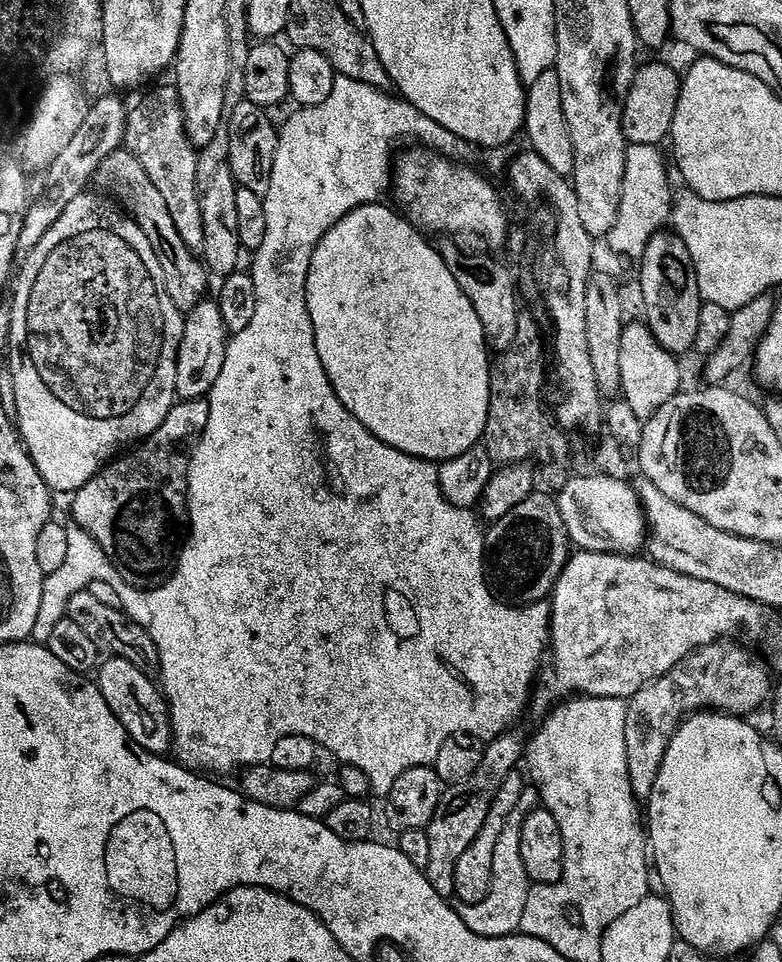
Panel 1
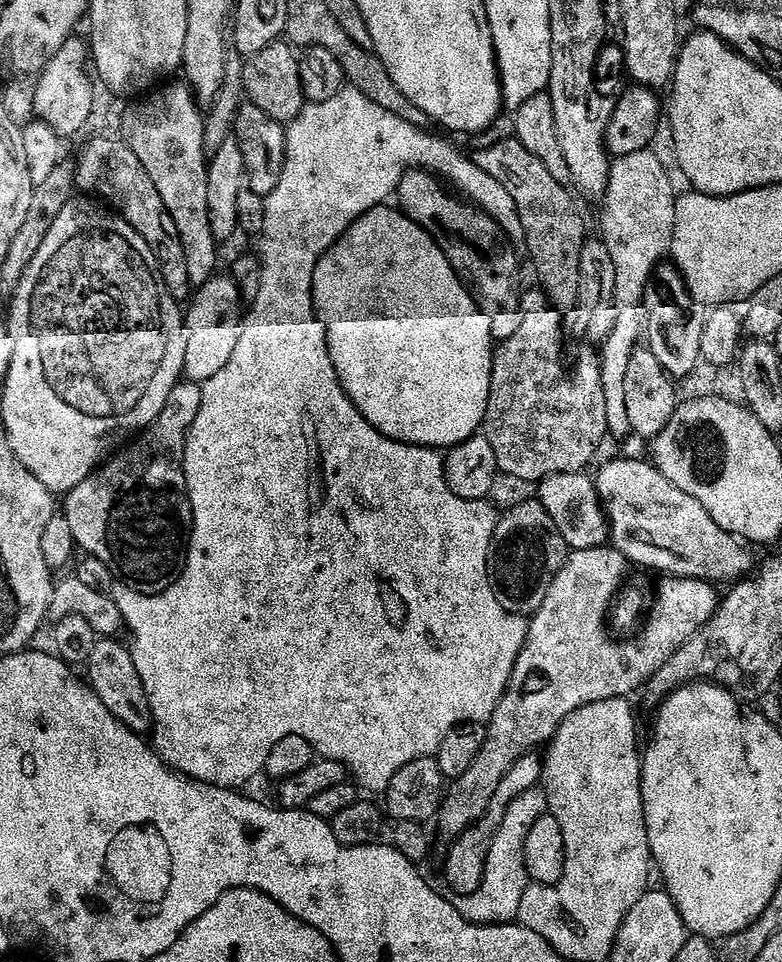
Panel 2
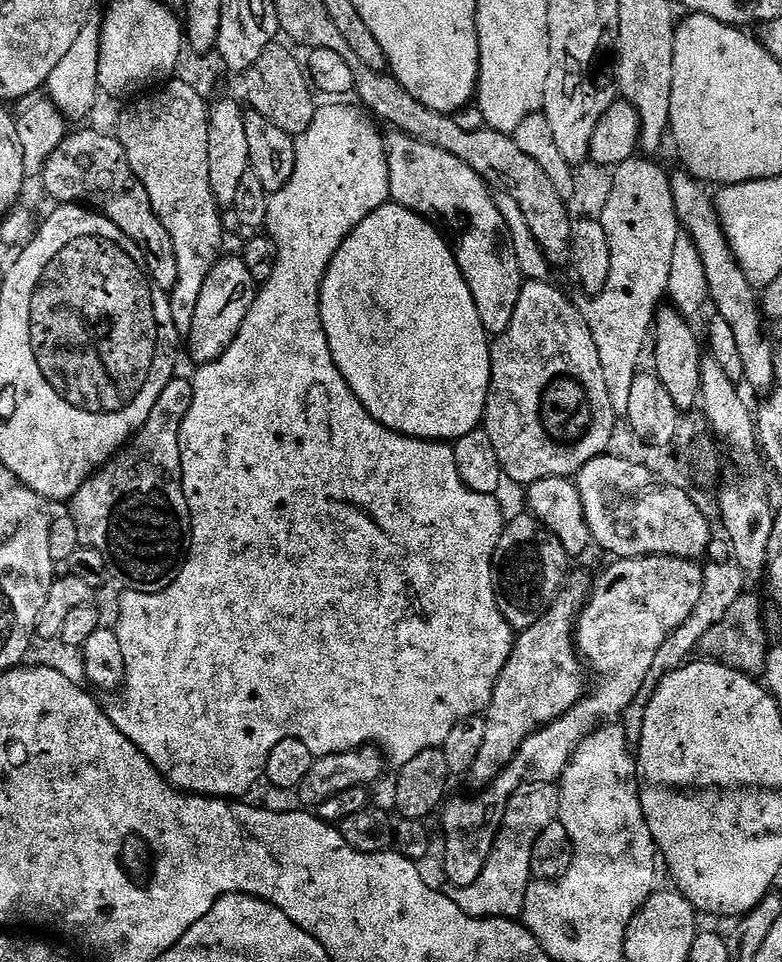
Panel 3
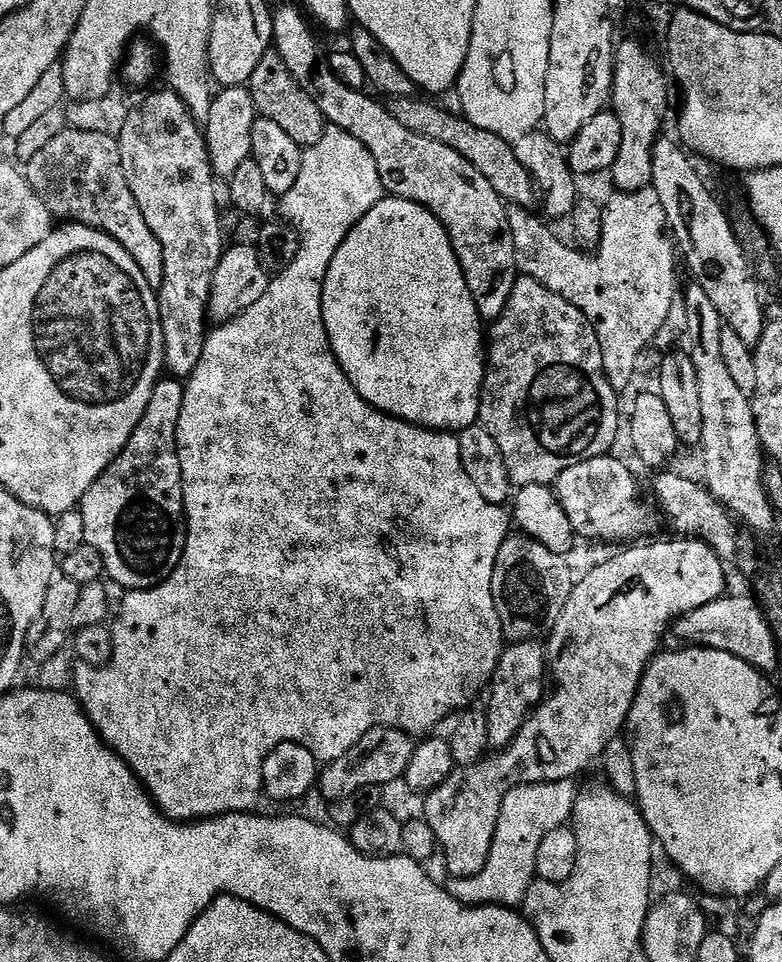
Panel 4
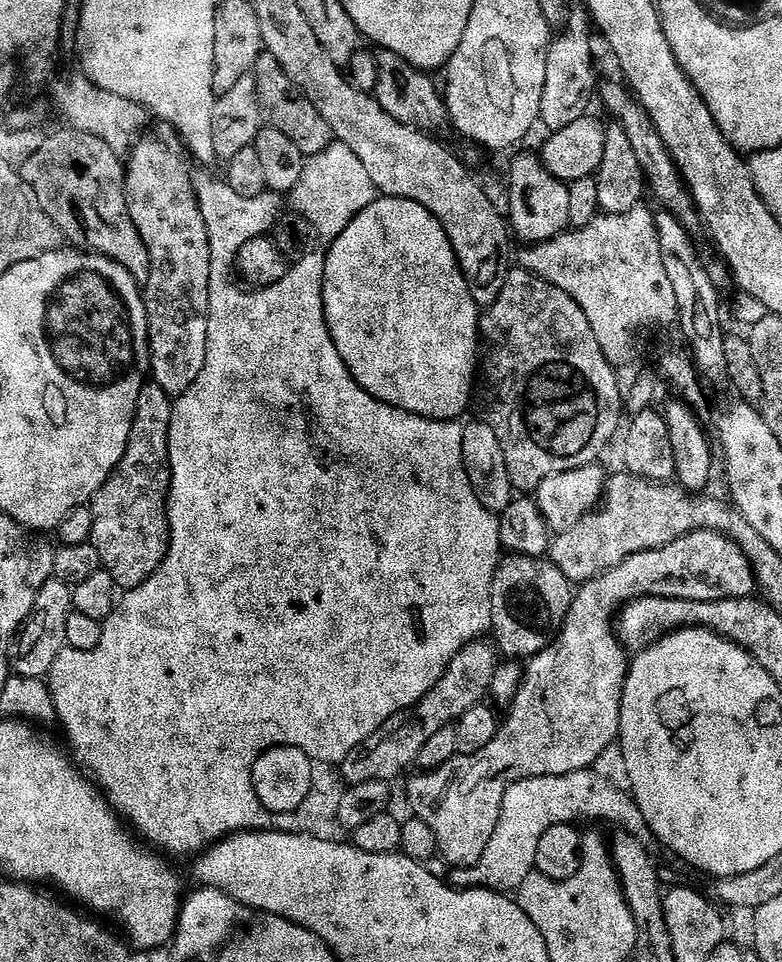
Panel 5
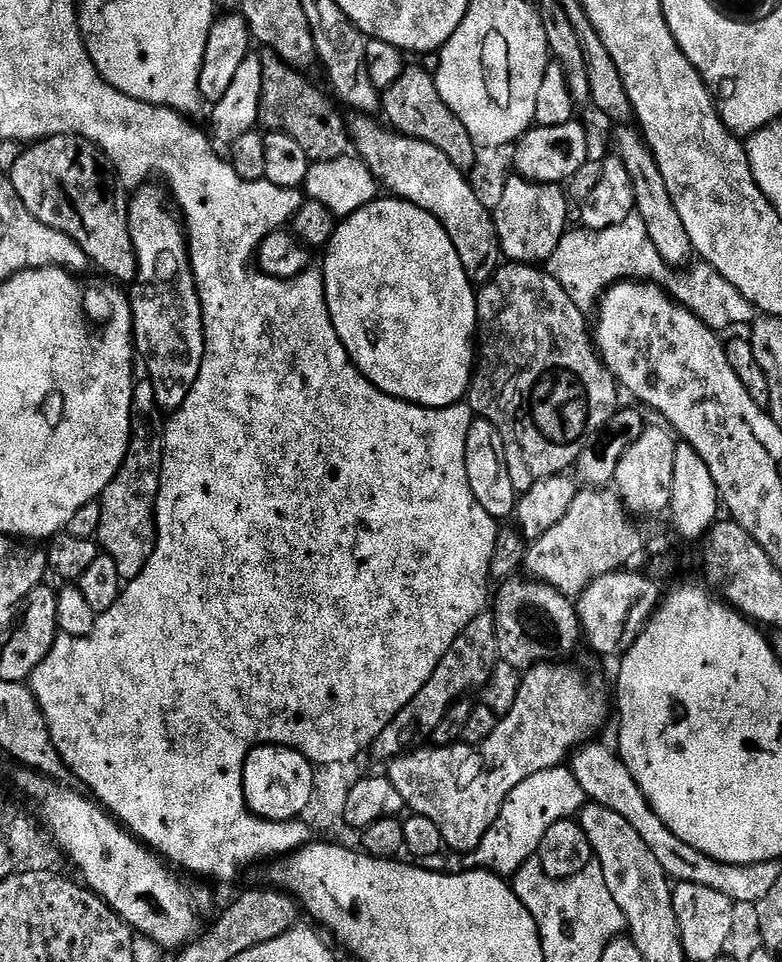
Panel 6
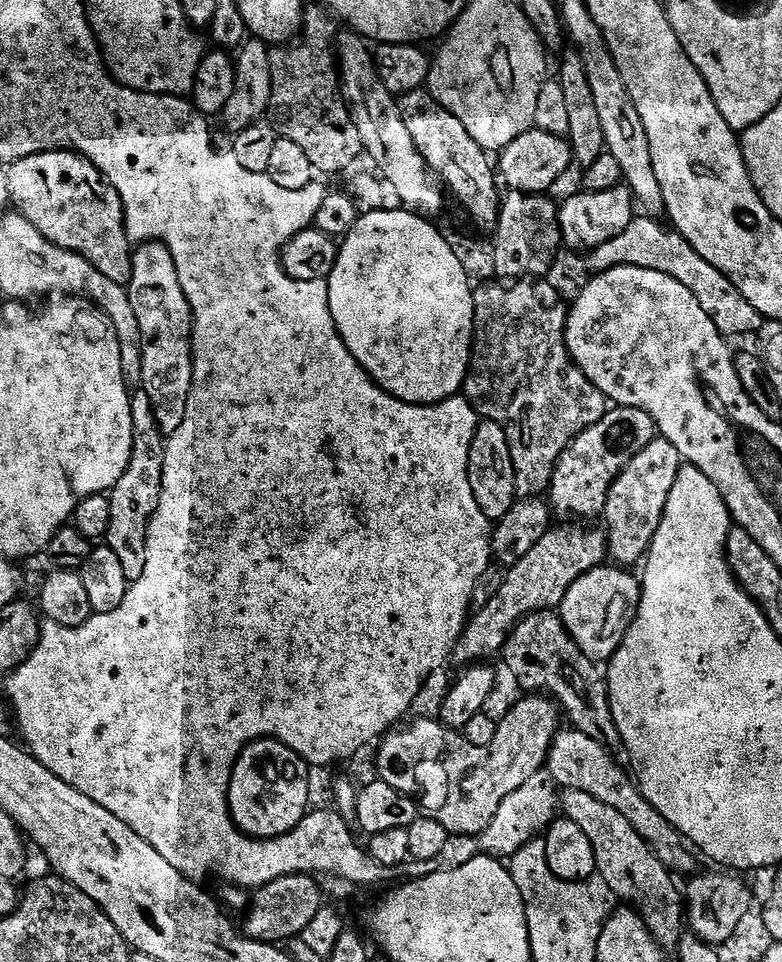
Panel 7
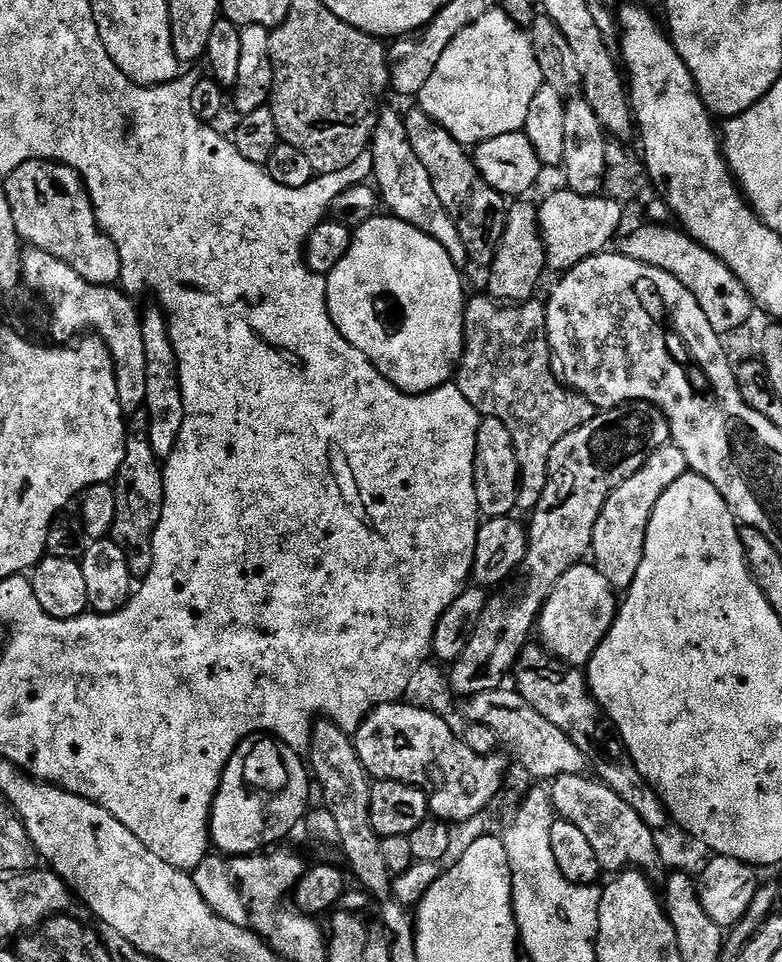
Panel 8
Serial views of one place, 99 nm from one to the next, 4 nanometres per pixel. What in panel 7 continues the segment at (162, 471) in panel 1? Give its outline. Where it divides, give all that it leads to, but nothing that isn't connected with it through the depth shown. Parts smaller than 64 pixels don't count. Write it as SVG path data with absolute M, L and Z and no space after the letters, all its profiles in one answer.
M136 390L131 393L131 398L134 446L130 462L126 466L126 474L118 478L110 493L110 530L106 537L106 547L118 554L129 582L142 578L142 570L146 570L146 534L150 518L158 506L158 498L162 494L162 466L166 443L166 434L158 426L158 418L154 418L154 406L150 406L147 394L143 390Z

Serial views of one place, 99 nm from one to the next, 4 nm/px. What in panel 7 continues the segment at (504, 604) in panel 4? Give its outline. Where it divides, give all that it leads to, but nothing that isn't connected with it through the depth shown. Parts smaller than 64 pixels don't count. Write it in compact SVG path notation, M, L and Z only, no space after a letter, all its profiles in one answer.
M537 610L531 612L516 623L516 627L508 633L508 640L504 643L502 661L510 671L516 675L516 680L528 694L543 694L551 698L558 705L559 711L565 717L572 719L571 727L577 732L594 738L594 742L603 744L612 750L620 744L620 731L614 722L614 714L608 697L608 682L601 665L595 660L586 658L582 650L574 642L574 638L566 630L559 611Z

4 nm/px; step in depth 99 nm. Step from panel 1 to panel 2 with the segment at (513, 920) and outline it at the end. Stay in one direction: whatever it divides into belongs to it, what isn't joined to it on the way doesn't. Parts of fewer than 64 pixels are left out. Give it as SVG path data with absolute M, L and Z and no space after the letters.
M543 787L526 790L526 794L518 794L518 798L510 802L510 810L506 810L506 818L502 818L498 834L494 834L482 886L474 894L458 896L454 900L456 908L471 924L511 924L519 917L522 898L530 886L526 866L526 834L530 834L538 818L546 815L549 815L548 796Z

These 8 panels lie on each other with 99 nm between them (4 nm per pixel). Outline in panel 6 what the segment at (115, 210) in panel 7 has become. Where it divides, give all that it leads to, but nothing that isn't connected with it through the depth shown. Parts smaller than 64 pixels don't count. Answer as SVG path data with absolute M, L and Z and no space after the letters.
M52 136L25 148L12 164L10 179L26 210L38 222L78 242L89 261L95 267L97 264L109 281L131 285L138 262L128 225L129 197L104 151L80 136Z

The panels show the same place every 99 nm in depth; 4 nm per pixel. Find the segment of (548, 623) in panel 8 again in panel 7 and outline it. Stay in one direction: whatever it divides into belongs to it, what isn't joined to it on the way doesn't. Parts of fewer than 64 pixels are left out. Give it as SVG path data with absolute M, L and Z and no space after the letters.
M620 566L591 568L582 578L578 578L566 590L566 598L559 606L560 617L574 642L586 654L586 658L597 662L607 662L622 646L626 634L636 617L640 605L639 575L631 576L631 571Z

